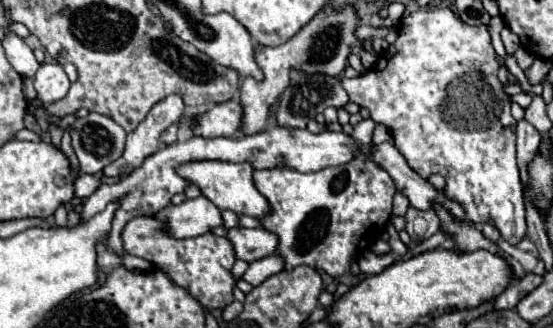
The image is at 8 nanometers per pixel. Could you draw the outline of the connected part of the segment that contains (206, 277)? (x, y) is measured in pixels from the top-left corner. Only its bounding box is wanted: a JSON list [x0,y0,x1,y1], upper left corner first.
[122,217,236,309]

